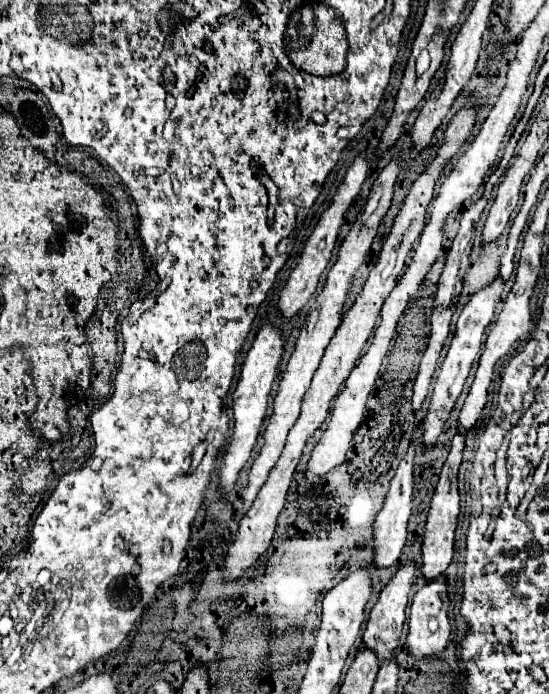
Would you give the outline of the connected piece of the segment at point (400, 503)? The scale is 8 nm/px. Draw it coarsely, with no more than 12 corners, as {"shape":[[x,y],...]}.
{"shape":[[415,445],[375,519],[375,565],[397,563],[407,539]]}

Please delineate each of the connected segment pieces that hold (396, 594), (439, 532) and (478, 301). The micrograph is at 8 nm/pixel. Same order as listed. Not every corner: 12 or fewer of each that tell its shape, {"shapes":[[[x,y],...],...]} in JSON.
{"shapes":[[[415,561],[403,563],[369,613],[363,645],[379,663],[397,649]],[[457,433],[427,515],[423,575],[441,575],[453,557],[459,515]],[[495,277],[457,319],[423,421],[423,445],[443,431],[503,297]]]}

